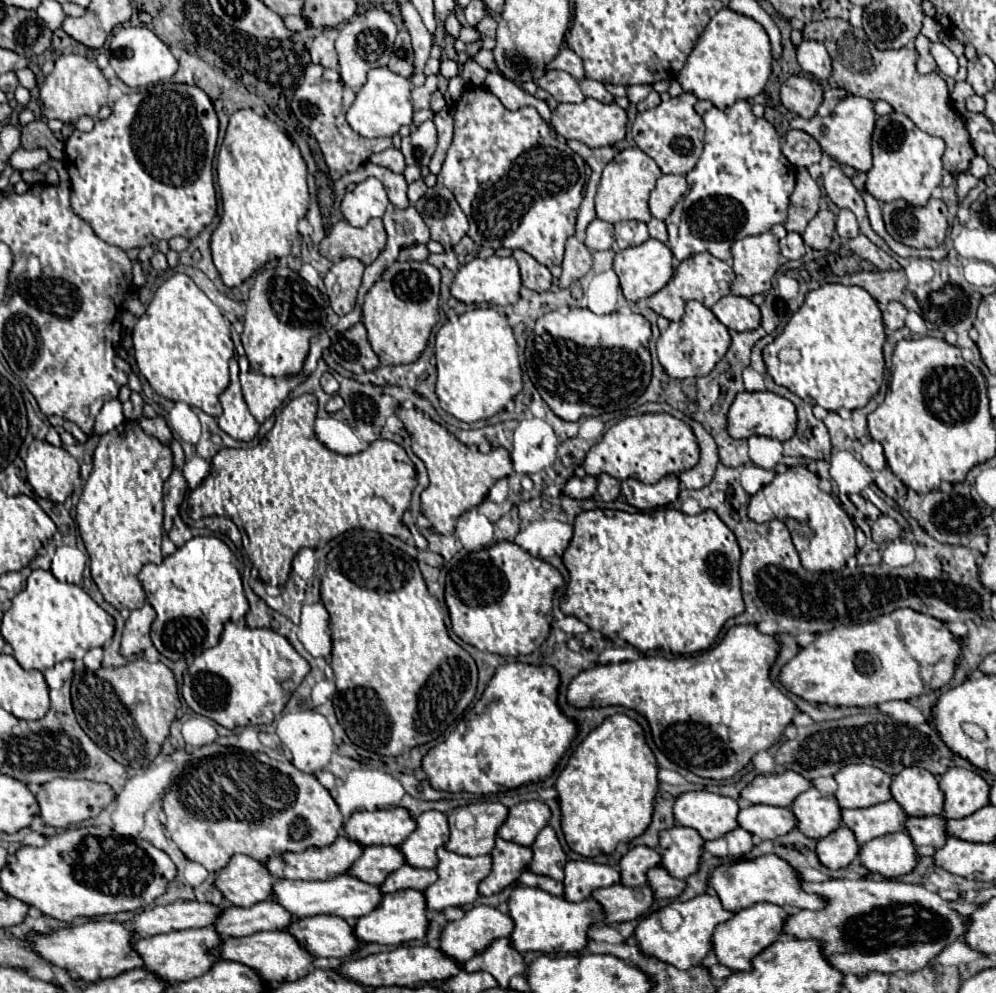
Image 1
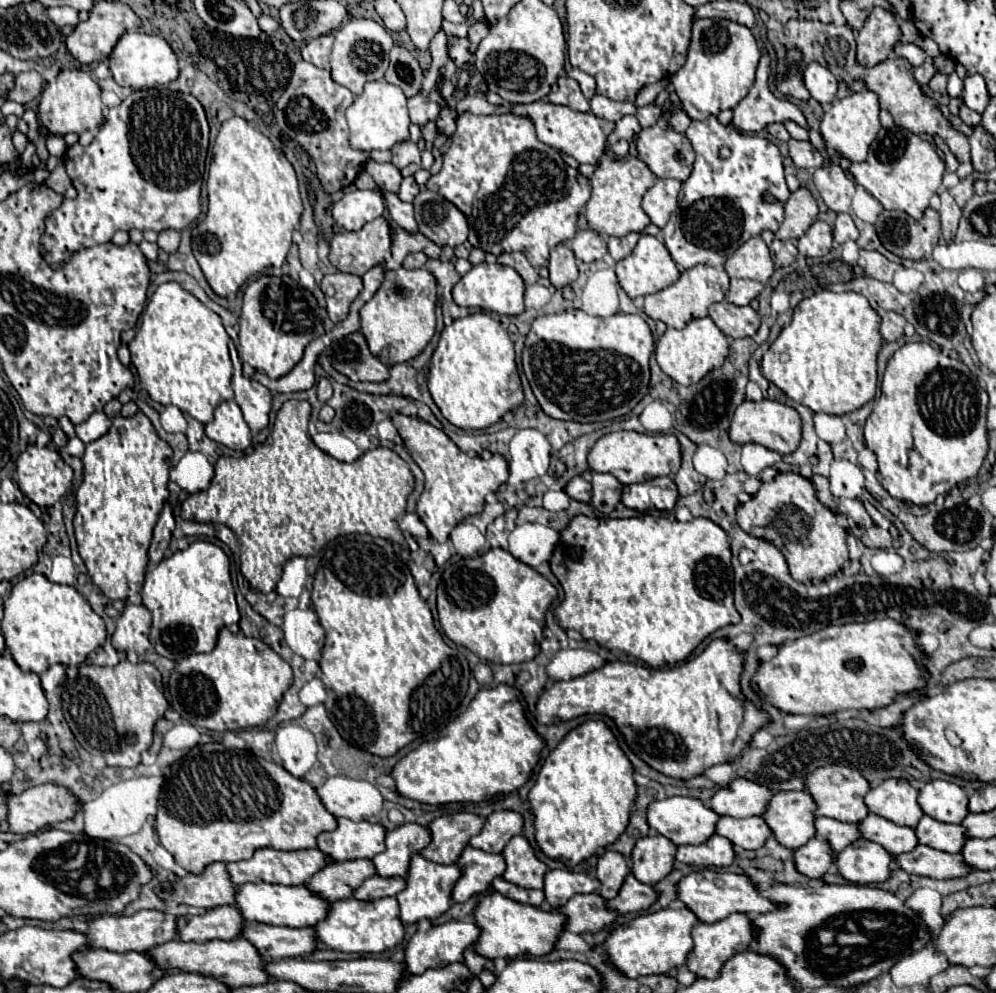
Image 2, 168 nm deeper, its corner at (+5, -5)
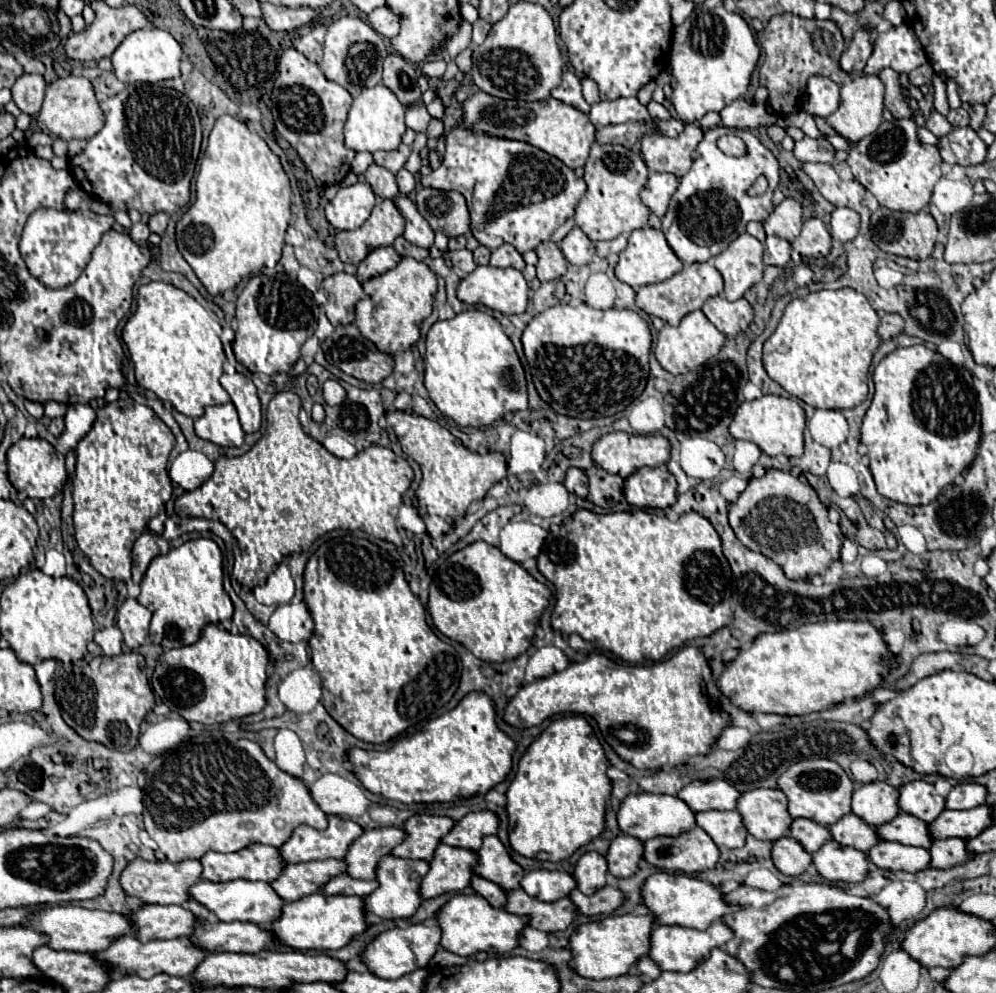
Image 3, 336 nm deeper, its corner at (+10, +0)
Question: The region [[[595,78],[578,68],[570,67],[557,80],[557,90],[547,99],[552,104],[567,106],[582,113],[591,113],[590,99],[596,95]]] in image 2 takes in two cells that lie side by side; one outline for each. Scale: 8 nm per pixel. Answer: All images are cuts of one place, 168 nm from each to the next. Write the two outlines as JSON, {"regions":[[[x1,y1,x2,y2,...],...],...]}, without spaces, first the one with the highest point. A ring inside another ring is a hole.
{"regions":[[[573,67,568,68,566,73,567,76,570,76,570,78,578,82,580,89,582,89,582,92,588,101,596,95,596,81,590,74,586,74,586,72,582,72,582,70]],[[563,73,557,80,557,90,550,92,547,99,552,104,567,106,582,113,591,113,590,101,585,98,582,89,576,80]]]}

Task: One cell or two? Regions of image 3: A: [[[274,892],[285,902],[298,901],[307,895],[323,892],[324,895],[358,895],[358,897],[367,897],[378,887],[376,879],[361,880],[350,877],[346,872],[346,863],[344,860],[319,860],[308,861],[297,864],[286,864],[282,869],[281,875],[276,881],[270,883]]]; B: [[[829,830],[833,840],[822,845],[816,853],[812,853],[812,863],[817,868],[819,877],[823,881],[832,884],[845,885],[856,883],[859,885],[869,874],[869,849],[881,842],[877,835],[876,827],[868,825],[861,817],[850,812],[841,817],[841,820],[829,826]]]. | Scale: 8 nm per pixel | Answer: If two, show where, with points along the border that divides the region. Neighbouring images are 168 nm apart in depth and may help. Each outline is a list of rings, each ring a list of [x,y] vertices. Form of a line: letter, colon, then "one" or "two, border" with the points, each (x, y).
A: two, border (346, 872), (337, 874), (322, 891)
B: two, border (831, 840), (849, 846), (867, 853)

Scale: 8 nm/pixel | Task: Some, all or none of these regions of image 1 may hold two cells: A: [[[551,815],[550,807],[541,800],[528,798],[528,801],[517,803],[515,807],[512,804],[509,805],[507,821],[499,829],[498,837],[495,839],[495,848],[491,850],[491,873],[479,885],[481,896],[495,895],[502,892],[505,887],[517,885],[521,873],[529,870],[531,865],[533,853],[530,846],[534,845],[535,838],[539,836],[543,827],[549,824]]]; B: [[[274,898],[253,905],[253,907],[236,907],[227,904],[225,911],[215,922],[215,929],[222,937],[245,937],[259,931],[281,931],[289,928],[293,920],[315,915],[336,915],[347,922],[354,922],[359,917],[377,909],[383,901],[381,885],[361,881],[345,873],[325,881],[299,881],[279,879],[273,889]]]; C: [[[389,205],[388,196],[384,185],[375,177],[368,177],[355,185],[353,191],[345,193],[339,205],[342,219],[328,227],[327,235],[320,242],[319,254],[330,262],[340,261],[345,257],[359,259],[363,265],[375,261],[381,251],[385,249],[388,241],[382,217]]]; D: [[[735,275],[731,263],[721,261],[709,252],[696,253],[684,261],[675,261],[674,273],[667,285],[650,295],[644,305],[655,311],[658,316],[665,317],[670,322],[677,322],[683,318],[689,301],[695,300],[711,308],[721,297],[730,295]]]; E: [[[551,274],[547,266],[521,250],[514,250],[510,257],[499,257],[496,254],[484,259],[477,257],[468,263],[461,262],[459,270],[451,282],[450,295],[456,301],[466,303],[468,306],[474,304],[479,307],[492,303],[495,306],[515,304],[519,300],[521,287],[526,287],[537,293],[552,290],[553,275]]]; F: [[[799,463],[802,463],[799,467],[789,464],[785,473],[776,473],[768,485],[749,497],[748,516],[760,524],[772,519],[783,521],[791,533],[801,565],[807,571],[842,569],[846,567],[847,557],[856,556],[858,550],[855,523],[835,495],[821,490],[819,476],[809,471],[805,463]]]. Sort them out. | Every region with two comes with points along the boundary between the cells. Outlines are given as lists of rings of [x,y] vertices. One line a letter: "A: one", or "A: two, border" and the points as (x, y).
A: two, border (498, 837), (500, 836), (529, 847)
B: two, border (273, 898), (285, 908), (294, 919)
C: two, border (381, 218), (373, 217), (359, 227), (353, 226), (345, 219), (342, 219)
D: one
E: two, border (512, 256), (517, 263), (522, 286)
F: one

